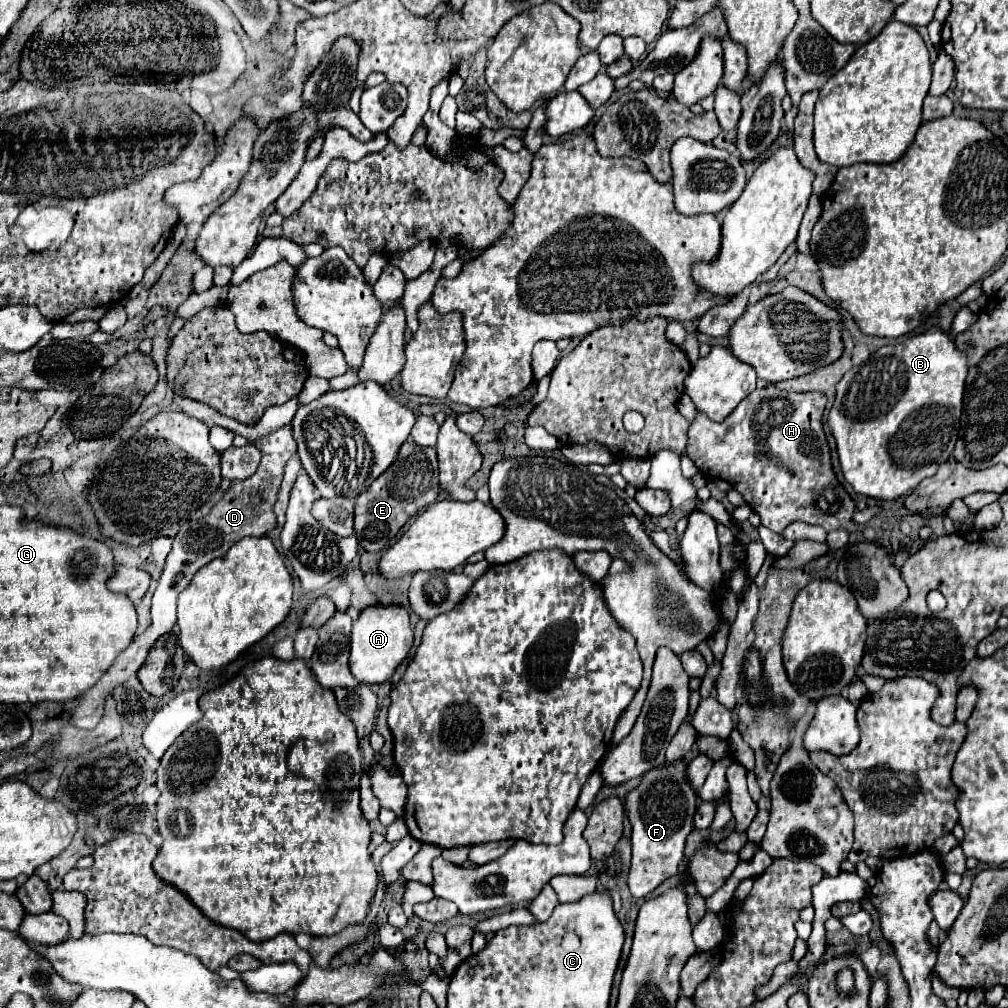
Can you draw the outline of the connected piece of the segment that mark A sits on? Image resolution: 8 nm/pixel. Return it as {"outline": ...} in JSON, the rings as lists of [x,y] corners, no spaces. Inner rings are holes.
{"outline":[[[396,604],[390,606],[368,606],[362,610],[360,618],[352,626],[350,638],[350,670],[362,684],[382,684],[386,682],[398,664],[408,656],[412,648],[412,628],[408,610]]]}

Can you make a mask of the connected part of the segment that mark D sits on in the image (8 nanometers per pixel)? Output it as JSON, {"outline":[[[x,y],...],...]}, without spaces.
{"outline":[[[286,424],[282,428],[276,428],[272,434],[264,436],[260,440],[254,440],[252,444],[262,452],[262,462],[260,462],[256,474],[242,482],[230,482],[222,500],[216,502],[214,508],[206,516],[202,516],[194,522],[186,522],[178,530],[178,534],[172,538],[172,550],[166,558],[160,584],[152,596],[152,610],[150,610],[152,624],[146,628],[144,634],[134,638],[134,642],[120,654],[120,658],[116,658],[116,662],[108,670],[108,674],[104,674],[104,678],[96,686],[86,690],[80,706],[74,708],[74,716],[72,716],[74,726],[94,728],[100,722],[100,718],[102,718],[100,704],[104,704],[104,698],[110,696],[114,686],[124,684],[130,676],[134,676],[140,670],[152,644],[176,624],[176,598],[178,598],[180,590],[184,590],[184,586],[188,586],[192,576],[204,564],[208,564],[214,558],[222,558],[230,550],[230,546],[234,546],[240,538],[264,536],[266,532],[270,532],[276,526],[274,504],[276,504],[276,496],[278,496],[280,482],[284,476],[284,466],[292,458],[292,454],[296,454],[296,442],[292,438],[292,428],[290,428],[290,424]]]}

